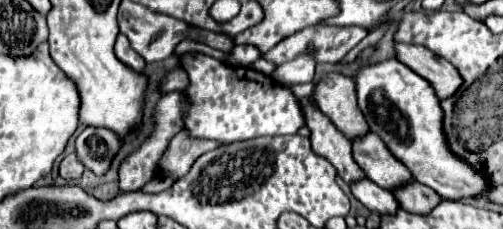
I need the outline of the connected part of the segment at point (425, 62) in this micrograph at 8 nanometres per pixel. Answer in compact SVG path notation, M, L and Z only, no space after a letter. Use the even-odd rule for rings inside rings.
M396 44L396 54L402 64L406 64L432 84L438 100L454 96L464 82L460 72L450 62L444 62L444 58L432 54L430 50L424 50L422 46Z

